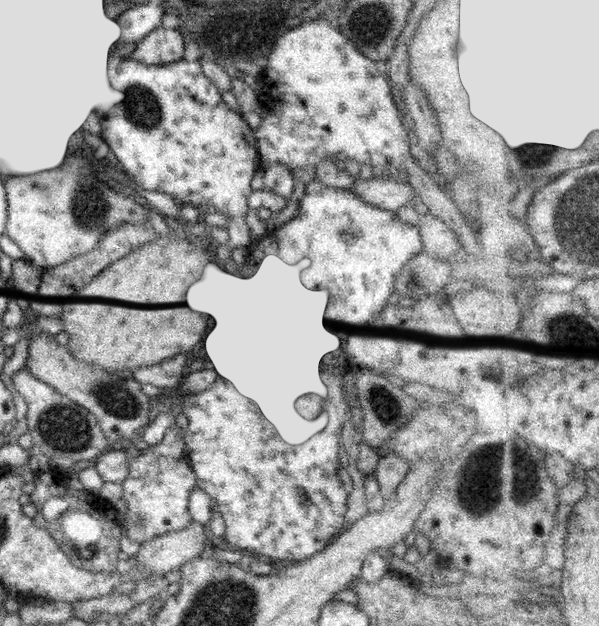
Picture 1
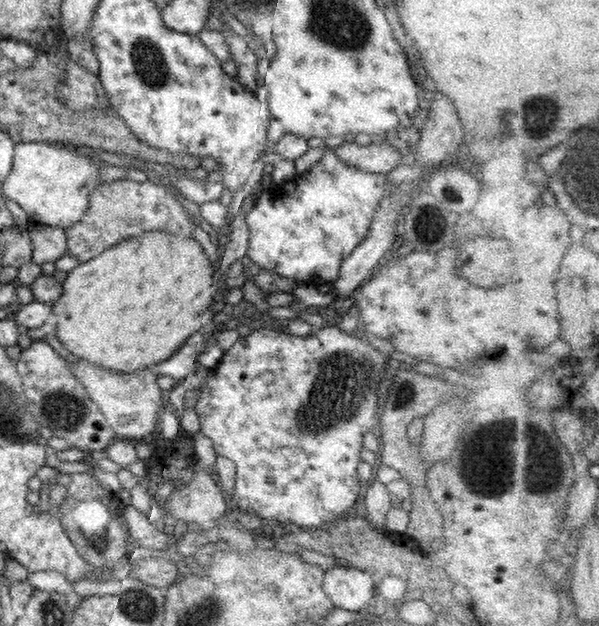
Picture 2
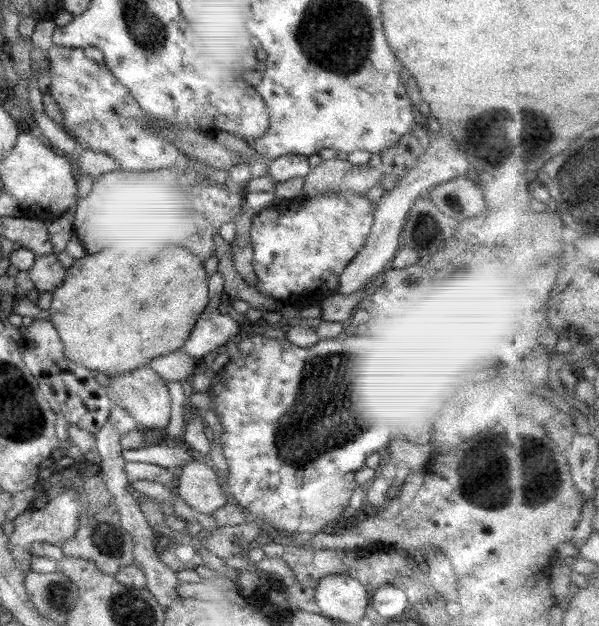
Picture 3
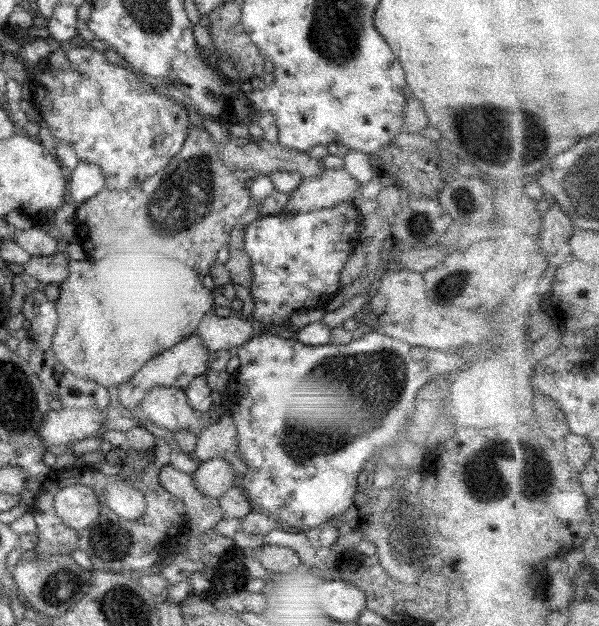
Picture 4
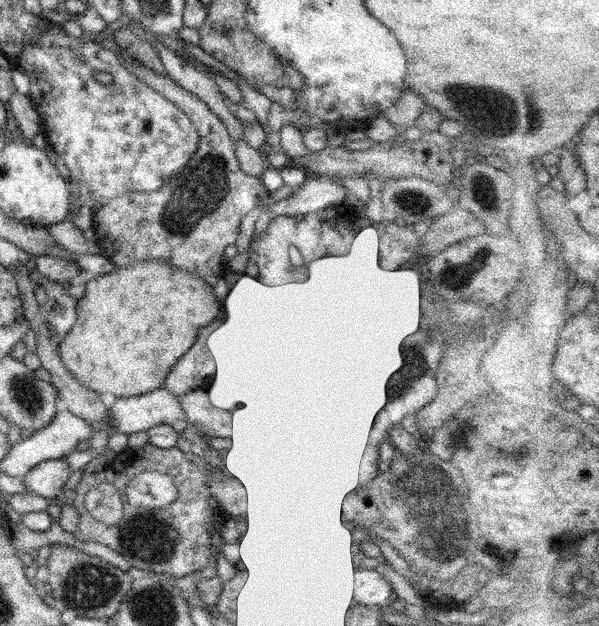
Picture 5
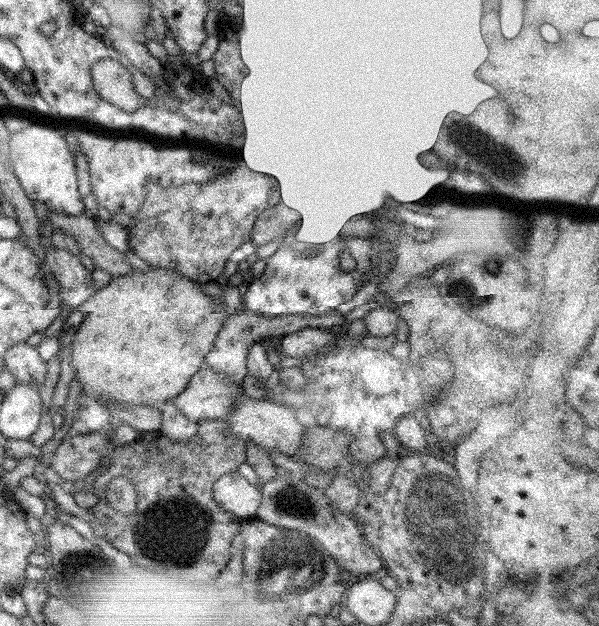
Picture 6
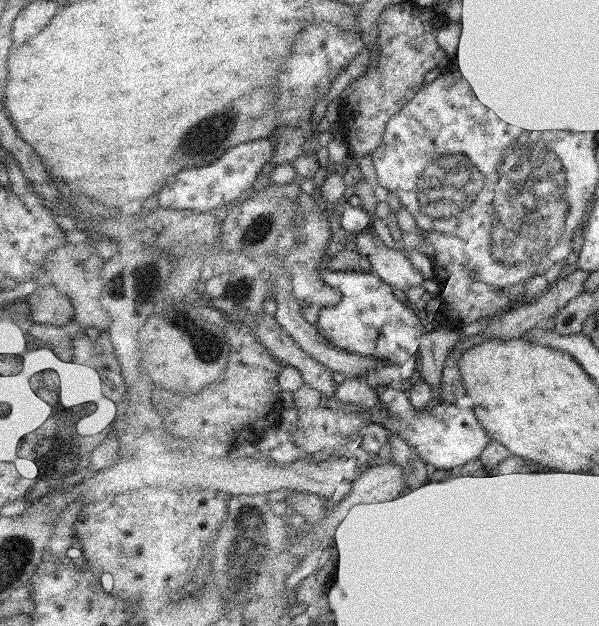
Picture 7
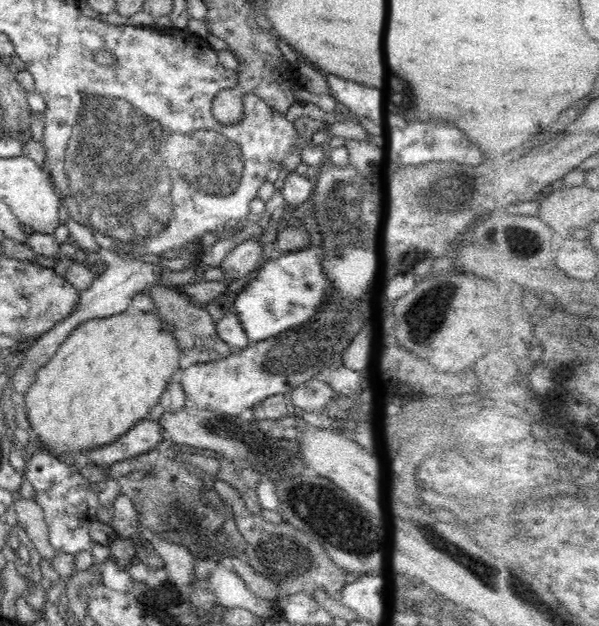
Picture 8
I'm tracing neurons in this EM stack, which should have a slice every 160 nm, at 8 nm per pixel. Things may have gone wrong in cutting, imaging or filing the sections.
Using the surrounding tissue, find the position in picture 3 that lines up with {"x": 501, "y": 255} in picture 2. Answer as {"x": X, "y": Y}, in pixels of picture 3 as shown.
{"x": 499, "y": 264}

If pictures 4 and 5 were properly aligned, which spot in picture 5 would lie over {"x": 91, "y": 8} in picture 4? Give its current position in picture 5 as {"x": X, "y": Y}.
{"x": 90, "y": 10}

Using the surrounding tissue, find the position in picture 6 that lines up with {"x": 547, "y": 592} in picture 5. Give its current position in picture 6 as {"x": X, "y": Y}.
{"x": 545, "y": 624}

